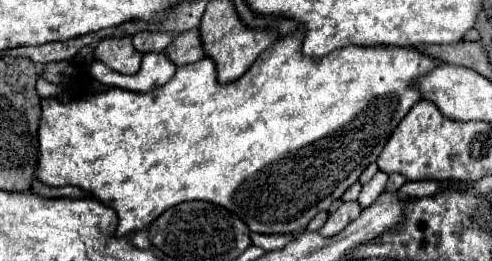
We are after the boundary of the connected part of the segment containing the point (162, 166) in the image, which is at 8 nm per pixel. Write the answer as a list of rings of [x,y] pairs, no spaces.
[[[297,31],[289,37],[273,43],[269,49],[265,49],[257,57],[257,61],[251,65],[251,69],[243,77],[239,77],[237,81],[227,83],[227,85],[217,83],[215,63],[205,57],[193,65],[179,67],[169,83],[165,83],[163,87],[157,87],[149,93],[133,93],[133,91],[113,87],[113,89],[107,89],[103,93],[83,97],[79,101],[69,101],[69,103],[61,103],[53,97],[41,99],[37,177],[41,175],[41,183],[45,183],[49,187],[75,185],[75,187],[87,191],[99,203],[115,209],[117,219],[119,219],[117,229],[115,229],[117,237],[127,237],[127,235],[133,235],[133,233],[149,227],[165,209],[169,209],[177,203],[183,203],[183,201],[209,201],[209,203],[221,205],[221,207],[237,213],[237,217],[241,217],[241,221],[245,221],[245,225],[249,225],[251,231],[265,233],[265,235],[305,231],[309,221],[319,211],[327,211],[329,205],[335,199],[339,199],[359,179],[359,175],[365,171],[365,167],[369,163],[377,161],[381,149],[389,141],[397,123],[409,113],[409,109],[417,101],[421,101],[419,91],[413,89],[409,83],[415,77],[431,71],[437,65],[437,61],[433,61],[425,53],[421,53],[417,49],[409,49],[409,47],[341,47],[341,49],[337,49],[325,57],[305,57],[301,53],[301,33],[303,31]]]

